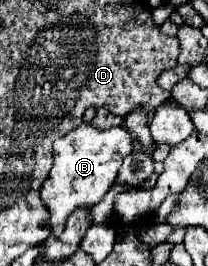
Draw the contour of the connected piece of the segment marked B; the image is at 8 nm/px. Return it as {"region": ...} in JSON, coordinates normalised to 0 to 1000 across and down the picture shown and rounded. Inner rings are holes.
{"region":[[[389,466],[255,541],[255,632],[197,699],[197,752],[255,812],[245,872],[293,880],[322,812],[361,782],[438,782],[543,699],[563,639],[611,579],[639,571],[639,511],[591,474],[466,489],[438,466]]]}

